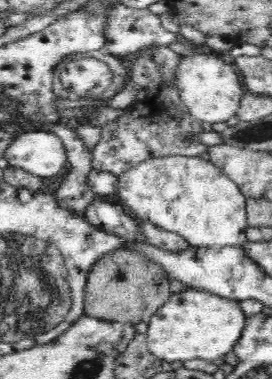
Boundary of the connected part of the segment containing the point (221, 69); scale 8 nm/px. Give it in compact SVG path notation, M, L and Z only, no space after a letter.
M198 53L180 56L173 75L177 95L185 105L189 115L196 120L207 123L232 122L235 111L244 95L237 73L229 63L225 63L217 54Z

